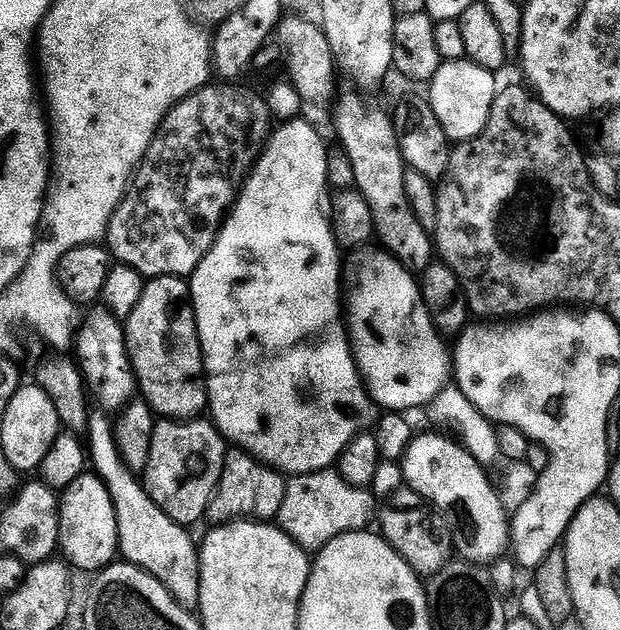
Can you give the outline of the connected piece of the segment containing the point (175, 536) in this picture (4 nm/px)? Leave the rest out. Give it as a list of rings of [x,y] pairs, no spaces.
[[[93,411],[88,417],[86,448],[90,453],[90,464],[95,475],[110,490],[110,498],[114,502],[114,510],[118,518],[118,534],[120,535],[119,555],[127,563],[149,572],[158,582],[162,582],[170,590],[170,594],[183,608],[192,610],[200,602],[200,553],[198,544],[192,541],[187,527],[175,524],[161,508],[150,498],[138,479],[137,473],[131,472],[122,458],[116,445],[116,434],[111,419],[103,416],[103,411]]]

